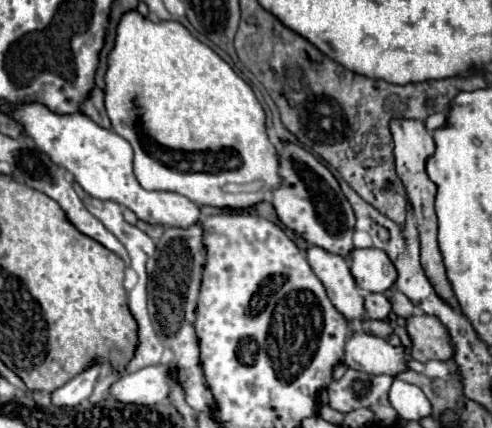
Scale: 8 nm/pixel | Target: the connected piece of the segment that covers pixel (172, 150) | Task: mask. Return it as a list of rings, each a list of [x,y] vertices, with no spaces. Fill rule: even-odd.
[[[128,11],[120,25],[116,35],[116,45],[108,57],[108,71],[106,71],[106,111],[112,121],[112,129],[124,137],[132,149],[134,149],[134,173],[138,177],[138,183],[148,191],[174,191],[198,205],[210,205],[210,207],[228,207],[228,209],[248,209],[268,197],[270,191],[278,189],[282,185],[282,177],[278,175],[278,149],[270,143],[266,135],[266,115],[262,105],[258,103],[254,91],[246,81],[242,81],[232,67],[222,61],[208,45],[200,43],[196,37],[190,35],[190,31],[176,23],[176,21],[158,21],[152,23],[148,17],[142,17],[138,11]],[[258,183],[258,189],[242,189],[242,185]]]

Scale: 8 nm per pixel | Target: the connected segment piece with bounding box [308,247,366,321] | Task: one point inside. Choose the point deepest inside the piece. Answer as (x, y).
(333, 271)

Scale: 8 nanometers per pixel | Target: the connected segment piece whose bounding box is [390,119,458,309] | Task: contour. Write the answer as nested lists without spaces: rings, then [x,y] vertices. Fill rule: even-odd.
[[[394,119],[390,123],[392,129],[392,137],[394,137],[394,157],[396,157],[396,173],[404,183],[404,189],[408,193],[408,199],[412,203],[414,209],[414,217],[418,223],[418,233],[420,233],[420,263],[422,269],[428,277],[428,281],[432,283],[432,287],[436,289],[436,293],[440,295],[440,299],[444,303],[448,303],[452,309],[458,309],[458,301],[454,297],[452,285],[446,277],[446,269],[442,263],[442,255],[438,249],[438,241],[436,241],[436,213],[434,213],[434,197],[436,197],[436,185],[430,181],[428,173],[426,173],[426,161],[434,155],[434,139],[432,135],[426,131],[424,121],[410,121],[410,119]]]

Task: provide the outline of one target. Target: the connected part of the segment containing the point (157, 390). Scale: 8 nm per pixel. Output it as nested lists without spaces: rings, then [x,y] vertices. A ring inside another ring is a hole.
[[[152,365],[130,375],[120,375],[120,379],[112,385],[110,395],[122,403],[156,405],[170,395],[170,381],[170,367]]]

